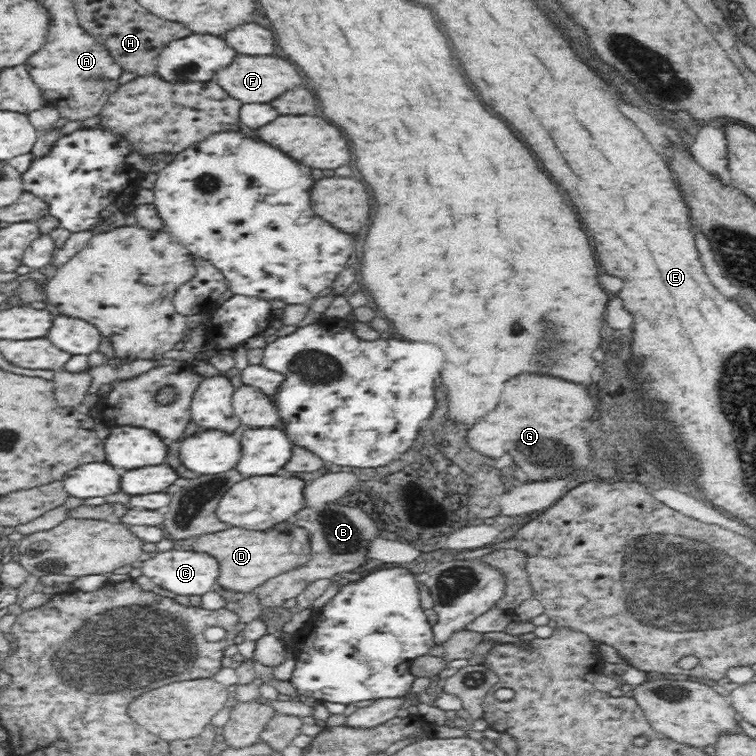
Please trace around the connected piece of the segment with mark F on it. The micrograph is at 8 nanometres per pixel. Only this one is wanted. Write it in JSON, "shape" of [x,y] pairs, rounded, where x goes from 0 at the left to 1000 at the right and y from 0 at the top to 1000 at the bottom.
{"shape":[[[312,74],[310,87],[298,87],[298,90],[299,93],[287,93],[283,107],[302,126],[320,138],[333,135],[352,138],[352,135],[360,135],[362,130],[368,130],[373,122],[384,119],[386,114],[399,111],[399,101],[394,98],[392,87],[386,87],[384,82],[365,77],[365,74],[347,74],[347,77],[341,77],[341,74]]]}

